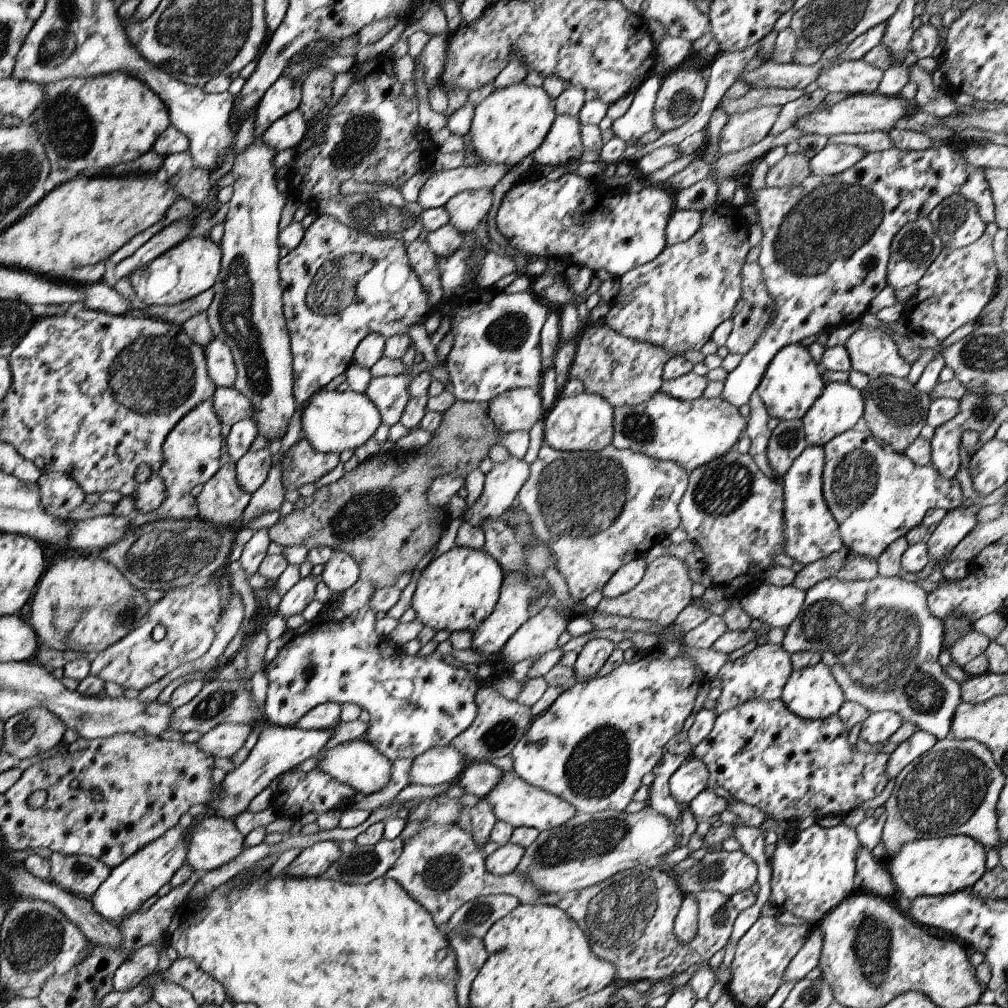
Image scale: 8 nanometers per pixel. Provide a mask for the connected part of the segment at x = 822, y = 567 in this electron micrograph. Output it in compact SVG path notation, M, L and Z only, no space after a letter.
M843 547L825 558L820 558L817 562L805 565L796 574L793 586L806 591L826 578L860 581L874 579L878 576L876 560L852 554L848 548Z

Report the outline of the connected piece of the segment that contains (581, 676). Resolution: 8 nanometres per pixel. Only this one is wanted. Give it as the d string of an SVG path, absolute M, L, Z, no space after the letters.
M606 638L590 640L578 653L578 659L573 667L578 681L589 680L598 676L606 660L610 658L616 645Z

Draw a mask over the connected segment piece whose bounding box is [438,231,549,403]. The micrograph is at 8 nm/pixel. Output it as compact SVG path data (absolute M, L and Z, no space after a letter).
M481 231L464 233L460 248L448 256L438 257L438 270L443 290L443 298L450 306L450 312L444 317L450 320L450 333L454 333L454 343L445 366L450 375L450 392L456 401L489 403L494 396L510 392L518 388L540 390L543 383L544 364L542 363L541 331L546 323L548 309L540 304L528 291L507 294L504 290L482 288L476 284L476 276L472 274L472 266L466 262L474 248L485 248L485 240Z

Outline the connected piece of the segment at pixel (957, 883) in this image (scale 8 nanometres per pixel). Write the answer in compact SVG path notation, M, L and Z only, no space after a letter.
M962 834L934 839L912 840L900 852L884 861L898 895L910 901L922 896L947 896L972 888L986 872L986 849L980 842Z

